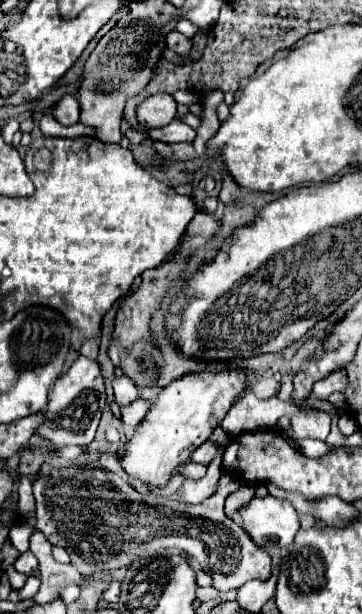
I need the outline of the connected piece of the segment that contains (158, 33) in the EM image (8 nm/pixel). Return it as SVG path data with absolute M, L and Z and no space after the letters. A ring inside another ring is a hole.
M117 22L95 46L83 68L83 80L79 84L81 122L97 128L97 138L103 142L121 142L121 120L125 102L137 96L155 76L155 68L167 48L165 36L173 28L151 28L145 22L123 24Z

